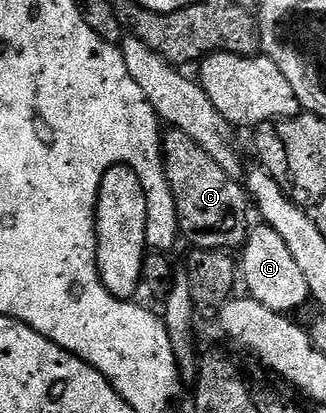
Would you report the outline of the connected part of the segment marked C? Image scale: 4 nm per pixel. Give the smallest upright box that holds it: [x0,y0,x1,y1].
[160,130,248,250]

